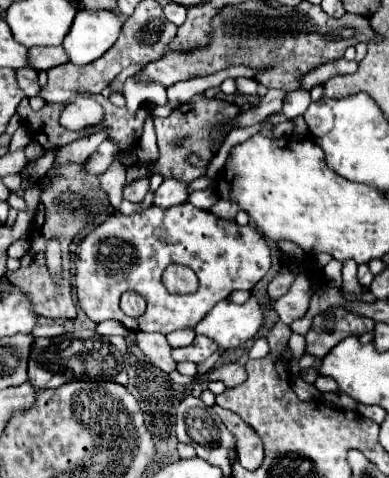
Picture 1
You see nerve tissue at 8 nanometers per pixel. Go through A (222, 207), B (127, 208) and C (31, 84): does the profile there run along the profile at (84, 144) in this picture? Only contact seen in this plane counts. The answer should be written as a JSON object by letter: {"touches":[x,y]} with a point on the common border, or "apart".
{"A":"apart","B":"apart","C":"apart"}

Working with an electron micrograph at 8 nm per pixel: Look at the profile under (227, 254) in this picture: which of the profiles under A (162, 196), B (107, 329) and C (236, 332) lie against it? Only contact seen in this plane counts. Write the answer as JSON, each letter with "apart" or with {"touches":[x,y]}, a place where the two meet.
{"A":{"touches":[169,207]},"B":{"touches":[119,322]},"C":{"touches":[210,310]}}

